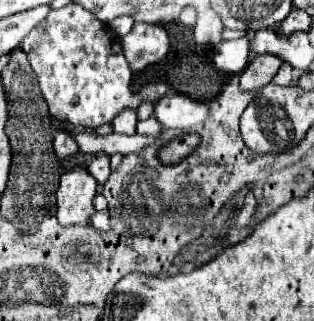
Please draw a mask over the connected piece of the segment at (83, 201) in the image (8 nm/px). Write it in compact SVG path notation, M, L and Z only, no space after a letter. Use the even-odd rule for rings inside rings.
M81 167L69 169L57 189L57 219L63 227L87 225L95 213L93 197L97 195L97 183Z

